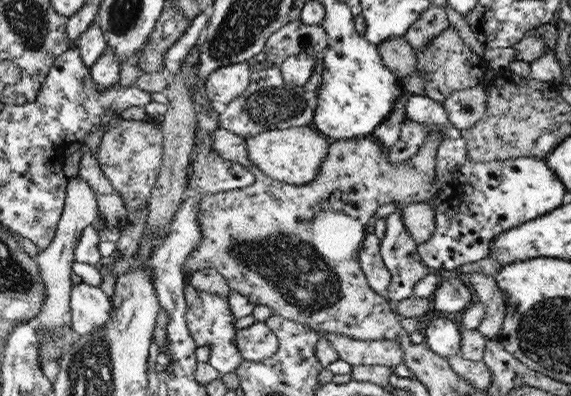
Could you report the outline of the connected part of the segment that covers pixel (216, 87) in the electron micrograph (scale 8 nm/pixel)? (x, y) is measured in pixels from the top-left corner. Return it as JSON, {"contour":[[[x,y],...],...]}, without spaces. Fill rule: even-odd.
{"contour":[[[247,62],[229,64],[213,70],[203,90],[207,100],[220,107],[237,100],[250,86],[251,68]]]}

